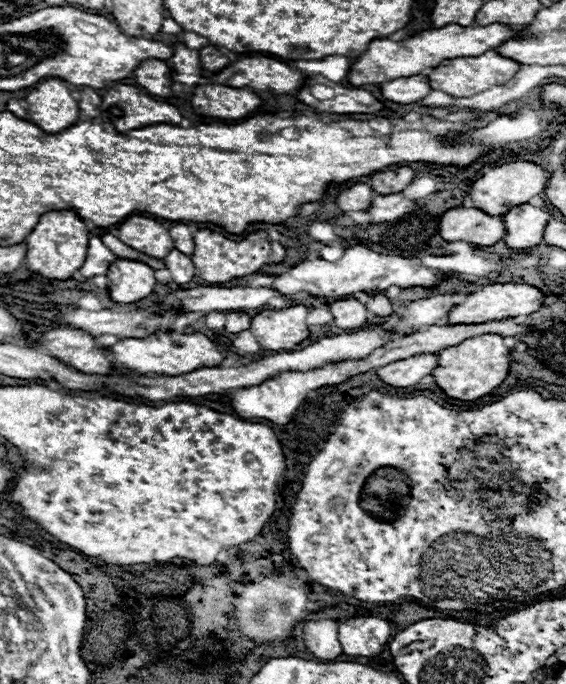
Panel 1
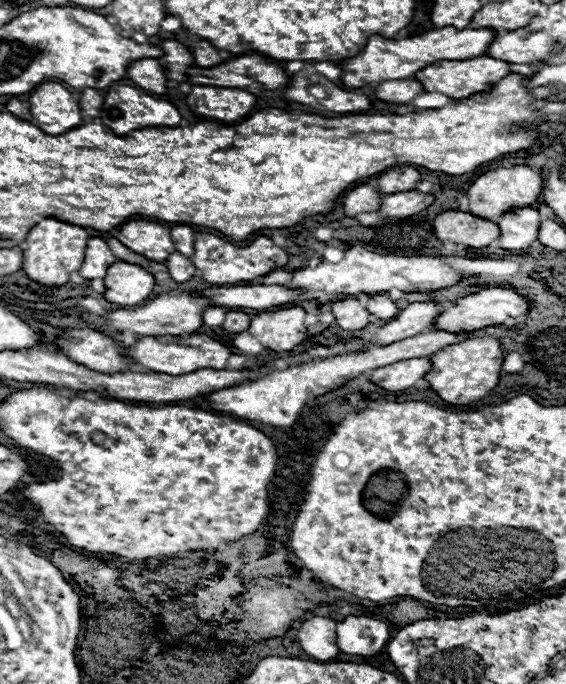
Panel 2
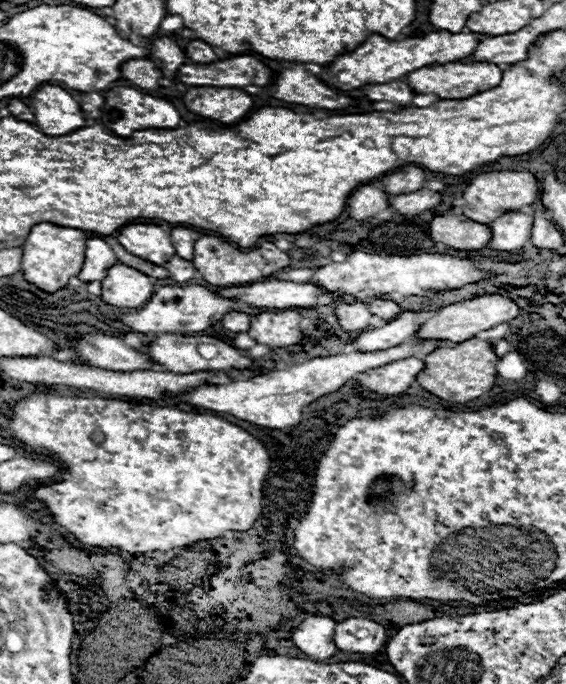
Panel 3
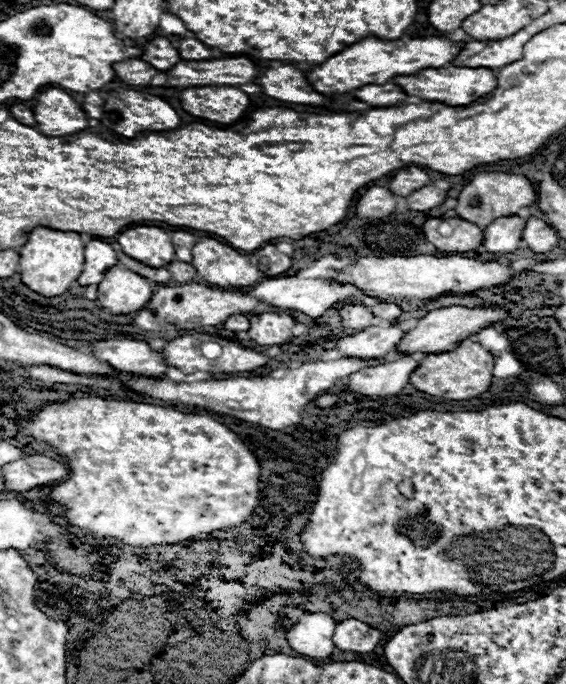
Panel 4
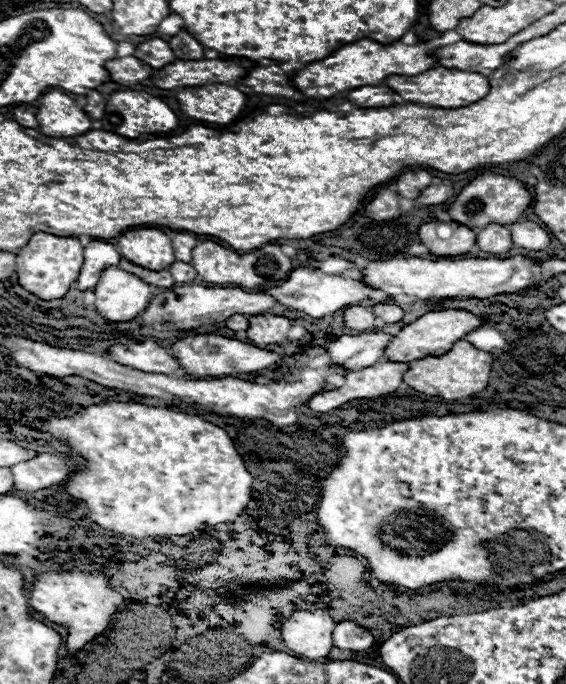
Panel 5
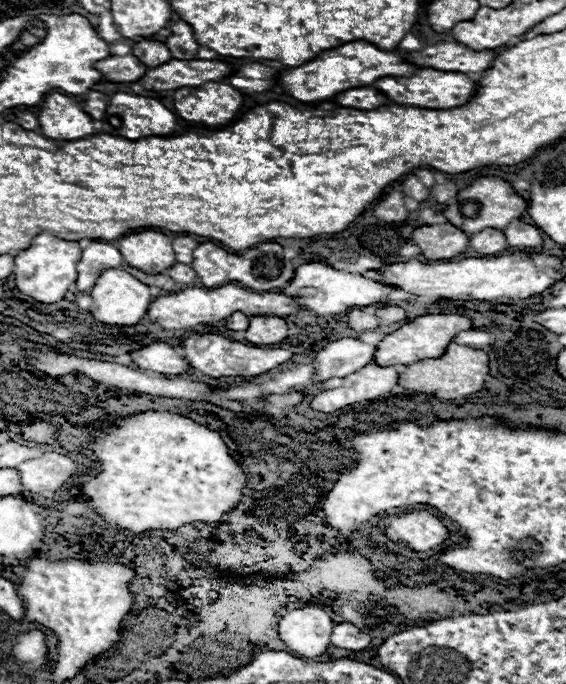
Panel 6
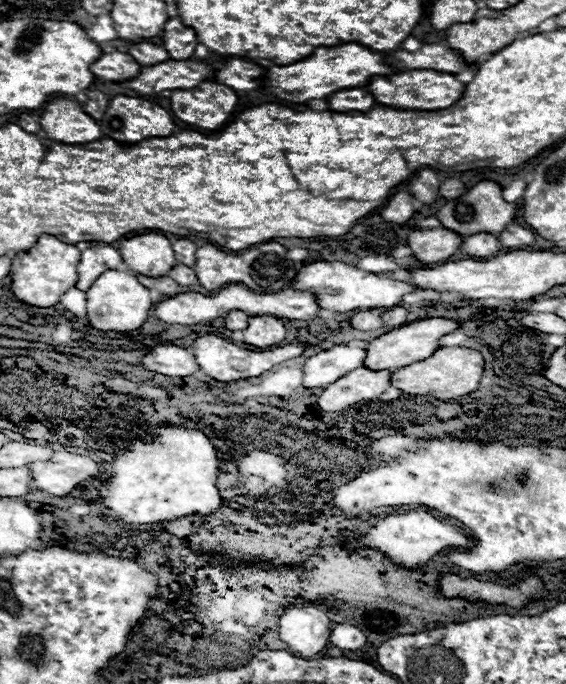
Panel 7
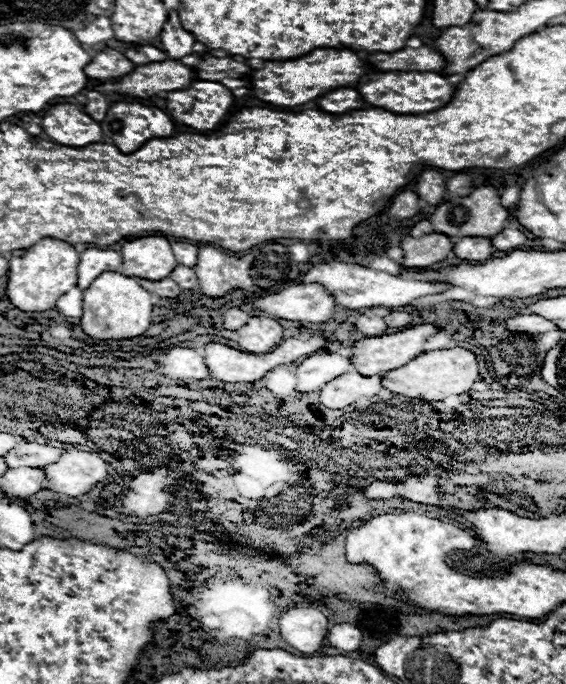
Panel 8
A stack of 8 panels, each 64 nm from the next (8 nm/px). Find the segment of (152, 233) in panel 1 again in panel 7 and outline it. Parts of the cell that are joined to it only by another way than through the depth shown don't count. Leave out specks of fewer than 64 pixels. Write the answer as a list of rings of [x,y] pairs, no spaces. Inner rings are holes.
[[[142,234],[128,238],[120,246],[120,254],[130,272],[150,278],[166,276],[178,264],[170,240],[162,234]]]

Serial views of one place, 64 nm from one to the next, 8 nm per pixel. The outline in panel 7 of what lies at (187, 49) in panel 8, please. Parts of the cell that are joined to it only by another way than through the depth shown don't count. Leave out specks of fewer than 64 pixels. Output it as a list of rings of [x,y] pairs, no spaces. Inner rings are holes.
[[[178,16],[170,18],[168,26],[164,26],[162,40],[164,40],[164,48],[172,60],[190,58],[194,54],[196,44],[198,44],[194,38],[194,30],[186,28]]]

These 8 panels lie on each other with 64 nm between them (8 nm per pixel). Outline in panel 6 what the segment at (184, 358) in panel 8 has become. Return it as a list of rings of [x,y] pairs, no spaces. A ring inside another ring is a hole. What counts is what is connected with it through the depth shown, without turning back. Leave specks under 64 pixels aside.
[[[154,342],[144,346],[142,350],[136,350],[132,354],[132,362],[140,370],[150,370],[156,374],[166,374],[166,376],[180,376],[190,372],[190,364],[180,354],[180,350],[164,342]]]

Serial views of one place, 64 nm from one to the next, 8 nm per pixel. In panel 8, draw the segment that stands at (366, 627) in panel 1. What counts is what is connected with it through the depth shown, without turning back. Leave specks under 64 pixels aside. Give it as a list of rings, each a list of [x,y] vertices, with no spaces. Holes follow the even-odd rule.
[[[336,624],[328,630],[328,642],[330,642],[330,646],[334,646],[338,650],[354,652],[360,648],[362,632],[352,624]]]

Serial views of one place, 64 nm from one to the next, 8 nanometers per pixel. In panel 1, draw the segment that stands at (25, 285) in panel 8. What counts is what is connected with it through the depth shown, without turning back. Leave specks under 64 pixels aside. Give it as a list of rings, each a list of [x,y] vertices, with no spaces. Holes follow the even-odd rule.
[[[46,212],[26,238],[26,268],[48,280],[68,280],[84,264],[88,238],[88,228],[76,214]]]

